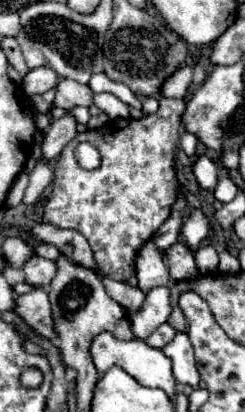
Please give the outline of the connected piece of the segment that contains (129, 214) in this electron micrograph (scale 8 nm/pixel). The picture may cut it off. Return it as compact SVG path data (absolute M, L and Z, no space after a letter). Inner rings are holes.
M163 96L159 100L159 110L155 114L149 114L141 120L123 120L123 118L109 120L97 130L87 130L83 134L77 134L55 160L55 168L53 168L55 180L51 184L53 192L45 202L43 222L49 222L57 228L71 228L81 232L91 244L97 266L113 280L127 282L135 274L137 252L169 216L169 206L177 196L177 180L175 180L173 166L175 166L175 154L179 148L177 142L181 134L183 108L185 108L185 102L181 98ZM81 142L89 142L99 150L101 166L97 170L83 170L77 164L73 150Z

